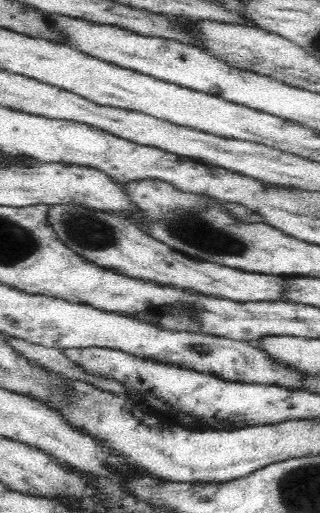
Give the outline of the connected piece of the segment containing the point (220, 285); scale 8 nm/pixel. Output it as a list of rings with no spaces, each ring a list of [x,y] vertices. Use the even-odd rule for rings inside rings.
[[[55,205],[48,210],[48,223],[61,242],[83,259],[128,278],[157,285],[170,285],[176,289],[234,300],[238,303],[279,300],[281,292],[285,290],[284,280],[279,276],[242,272],[215,262],[189,257],[149,236],[121,215],[91,211],[79,205]]]

